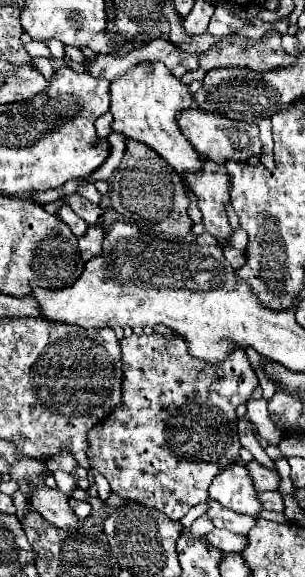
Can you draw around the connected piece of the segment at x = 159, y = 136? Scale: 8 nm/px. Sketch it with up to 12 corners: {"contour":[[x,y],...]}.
{"contour":[[161,63],[111,81],[113,131],[199,171],[175,117],[193,97]]}

